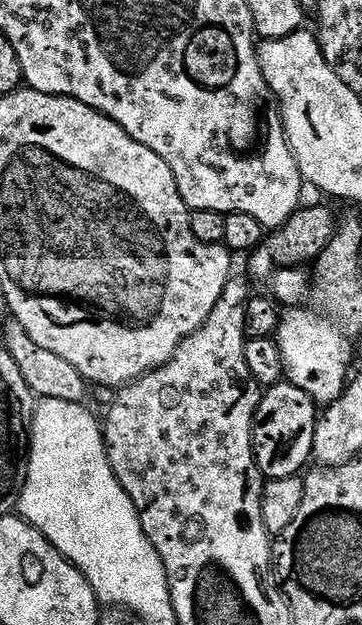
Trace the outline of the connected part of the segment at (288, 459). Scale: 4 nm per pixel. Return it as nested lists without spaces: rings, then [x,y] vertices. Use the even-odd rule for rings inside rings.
[[[282,382],[264,389],[253,419],[253,453],[266,481],[292,481],[293,475],[297,476],[310,463],[318,419],[318,405],[292,382]]]

